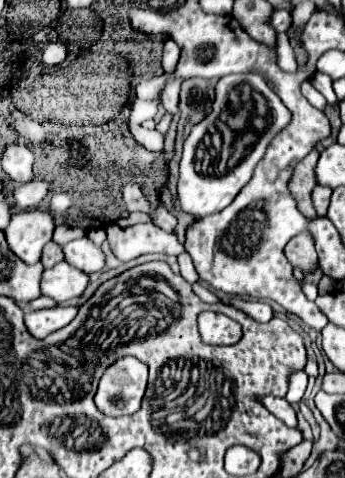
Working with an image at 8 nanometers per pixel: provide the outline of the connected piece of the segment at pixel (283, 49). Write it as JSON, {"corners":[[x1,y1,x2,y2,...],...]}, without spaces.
{"corners":[[277,33,277,64,287,72,296,72,297,63,286,33]]}

